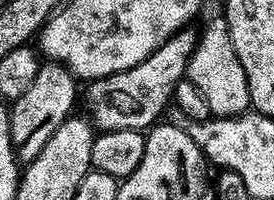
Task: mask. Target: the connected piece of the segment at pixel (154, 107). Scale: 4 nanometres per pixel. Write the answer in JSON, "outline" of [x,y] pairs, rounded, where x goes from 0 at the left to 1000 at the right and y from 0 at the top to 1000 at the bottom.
{"outline":[[[697,130],[657,140],[584,240],[566,240],[558,270],[544,270],[536,295],[511,310],[500,330],[485,330],[471,350],[416,360],[365,400],[328,405],[314,425],[318,465],[307,480],[299,465],[296,480],[299,515],[303,500],[318,515],[321,570],[314,565],[314,575],[325,585],[328,615],[350,645],[383,660],[409,660],[412,650],[547,645],[591,585],[580,575],[606,550],[609,520],[617,540],[639,470],[639,440],[686,375],[690,305],[726,220],[730,190],[730,165],[715,150],[708,160],[704,145],[708,135]]]}

